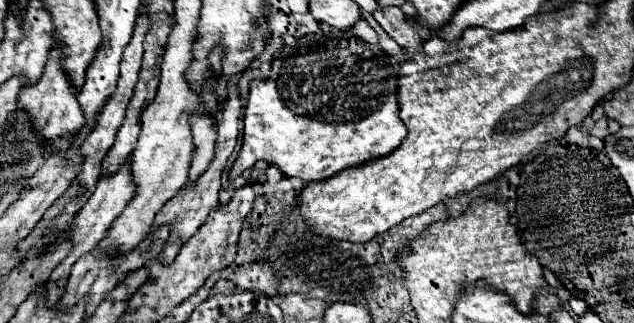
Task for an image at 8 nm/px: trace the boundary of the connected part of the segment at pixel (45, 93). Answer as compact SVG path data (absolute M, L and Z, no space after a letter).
M58 47L50 49L50 59L46 61L44 73L34 83L34 87L22 87L18 93L18 107L28 111L28 115L34 121L34 127L38 129L40 137L48 141L52 147L66 151L70 147L70 137L86 123L86 117L82 115L82 107L78 107L78 95L74 95L74 87L70 87L70 79L66 79L66 71L62 71L62 63L58 59L62 57L62 51Z

